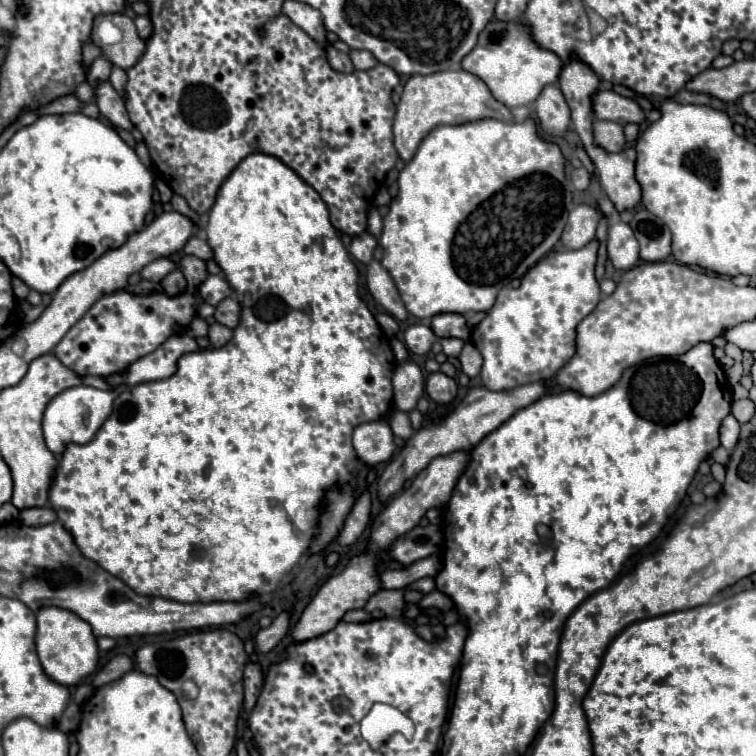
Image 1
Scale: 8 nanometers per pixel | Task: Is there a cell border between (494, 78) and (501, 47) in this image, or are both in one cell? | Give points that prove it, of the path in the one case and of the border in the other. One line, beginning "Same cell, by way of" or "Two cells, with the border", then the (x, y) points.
Same cell, by way of (495, 63)

